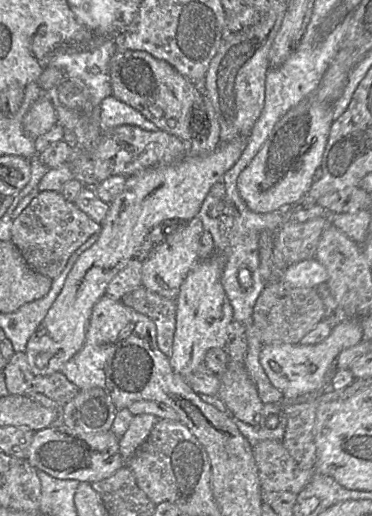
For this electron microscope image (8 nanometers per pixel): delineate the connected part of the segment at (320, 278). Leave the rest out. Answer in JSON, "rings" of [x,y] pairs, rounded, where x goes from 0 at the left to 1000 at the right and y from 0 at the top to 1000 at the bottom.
{"rings":[[[825,502],[774,516],[758,541],[788,556],[852,558],[879,543],[879,525],[849,502]]]}

